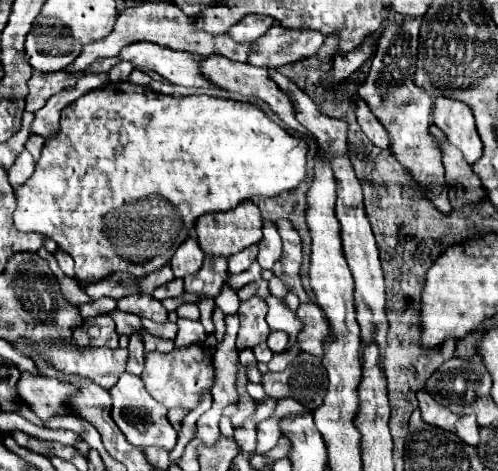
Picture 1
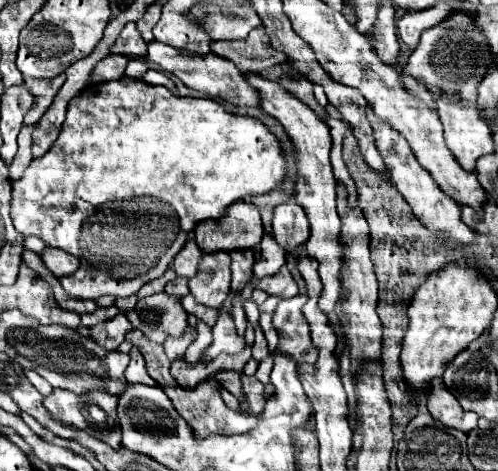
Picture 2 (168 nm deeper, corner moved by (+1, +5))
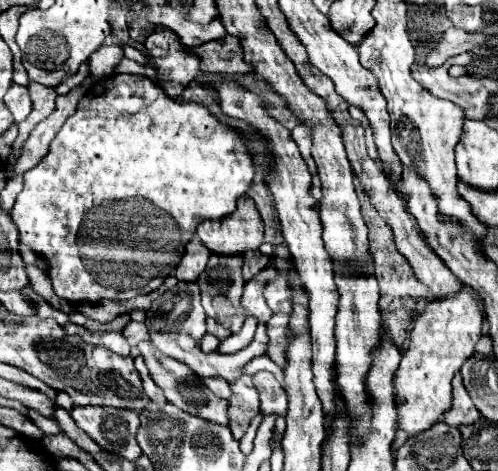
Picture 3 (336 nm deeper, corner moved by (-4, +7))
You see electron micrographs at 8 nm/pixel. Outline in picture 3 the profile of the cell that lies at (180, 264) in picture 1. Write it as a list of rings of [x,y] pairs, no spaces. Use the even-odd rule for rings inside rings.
[[[192,237],[188,243],[186,243],[186,249],[184,249],[184,255],[174,271],[174,277],[178,281],[196,281],[200,277],[200,273],[206,269],[206,263],[208,263],[208,257],[210,257],[210,251],[206,245],[202,245],[200,237]]]

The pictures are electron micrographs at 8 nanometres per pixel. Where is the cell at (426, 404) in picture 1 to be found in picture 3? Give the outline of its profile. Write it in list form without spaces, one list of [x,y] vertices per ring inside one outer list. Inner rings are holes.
[[[460,375],[454,377],[452,385],[454,385],[454,397],[456,397],[456,401],[460,401],[460,405],[454,405],[452,409],[448,409],[448,413],[444,413],[444,423],[452,425],[452,427],[474,425],[476,421],[480,421],[480,411],[474,407],[470,395],[466,395]]]

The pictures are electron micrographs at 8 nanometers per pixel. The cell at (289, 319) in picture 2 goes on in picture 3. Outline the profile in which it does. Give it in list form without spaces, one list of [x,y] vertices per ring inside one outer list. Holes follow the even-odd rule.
[[[276,313],[272,315],[272,319],[266,323],[266,333],[268,333],[268,347],[266,347],[266,355],[284,369],[286,365],[286,357],[284,357],[284,349],[288,343],[288,335],[286,335],[286,327],[288,327],[288,317],[284,313]]]

